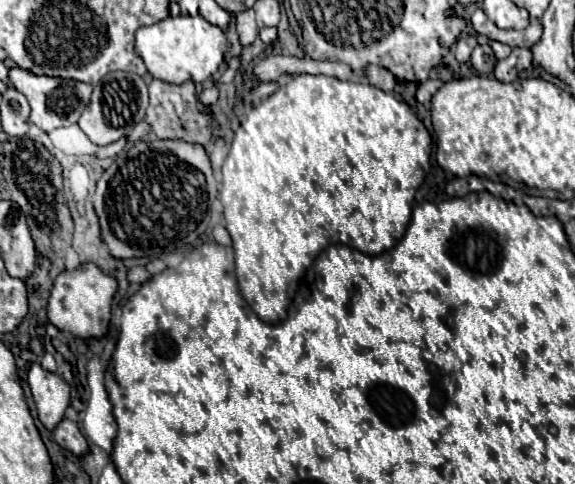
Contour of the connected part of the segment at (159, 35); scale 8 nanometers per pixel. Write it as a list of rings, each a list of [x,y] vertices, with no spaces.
[[[167,17],[161,23],[139,27],[135,33],[135,53],[143,59],[147,73],[153,79],[181,85],[185,81],[203,83],[217,75],[219,65],[223,63],[227,37],[223,31],[201,17]]]

